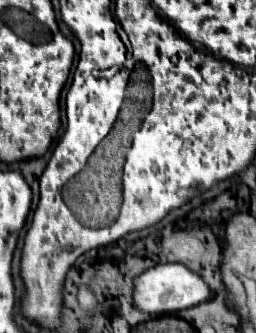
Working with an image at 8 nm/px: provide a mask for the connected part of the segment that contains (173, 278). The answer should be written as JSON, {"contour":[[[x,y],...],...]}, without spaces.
{"contour":[[[159,264],[155,268],[149,268],[147,272],[143,272],[143,276],[139,276],[139,280],[135,280],[133,302],[135,308],[141,312],[159,314],[159,312],[175,312],[175,310],[197,306],[203,300],[207,300],[209,294],[211,292],[203,282],[203,278],[191,272],[189,268],[185,268],[183,264]]]}

